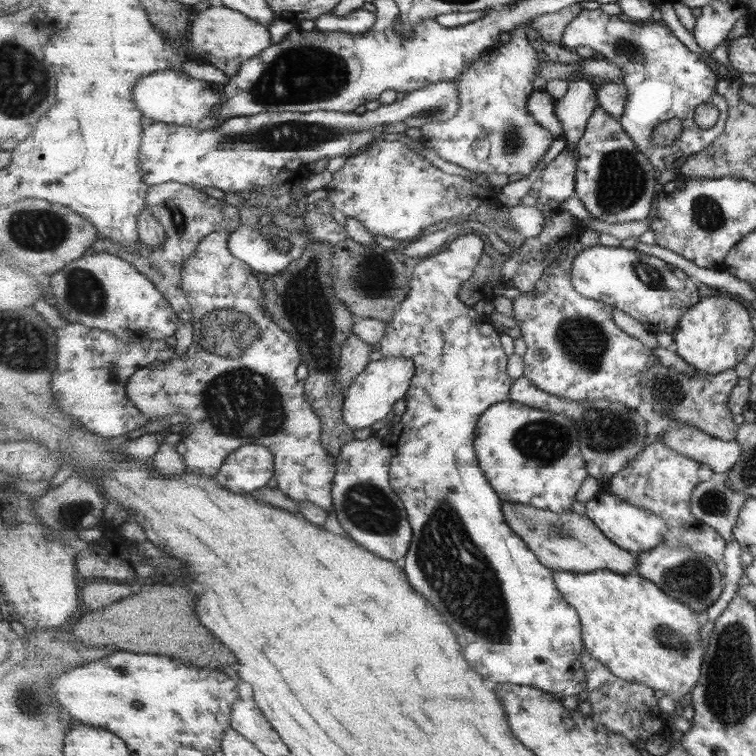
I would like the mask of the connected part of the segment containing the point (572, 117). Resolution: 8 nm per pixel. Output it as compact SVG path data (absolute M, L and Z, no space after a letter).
M583 78L577 82L571 82L569 92L561 98L556 99L556 113L564 125L564 138L568 145L577 144L585 134L589 117L593 116L595 109L599 106L597 94L597 81L590 78Z

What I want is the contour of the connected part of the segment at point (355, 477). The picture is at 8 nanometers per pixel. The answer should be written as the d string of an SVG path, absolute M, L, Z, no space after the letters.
M367 437L348 442L336 459L332 497L336 516L345 534L377 556L399 562L408 555L414 531L404 501L390 480L393 455L394 450L385 446L381 439Z

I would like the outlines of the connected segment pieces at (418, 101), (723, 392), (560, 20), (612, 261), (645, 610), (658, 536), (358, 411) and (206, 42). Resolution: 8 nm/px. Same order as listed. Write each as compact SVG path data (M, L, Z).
M440 82L400 95L390 105L381 105L377 110L359 110L357 112L313 111L313 112L262 112L253 116L236 116L227 119L221 126L203 130L178 124L153 121L144 127L140 163L145 182L150 186L178 182L187 186L206 190L209 187L220 188L224 194L242 194L253 189L269 186L273 177L282 168L297 169L300 165L317 162L323 158L352 156L363 151L368 145L381 139L383 134L402 134L407 128L422 128L430 122L441 122L455 118L461 103L458 82Z
M656 362L642 374L642 399L652 404L656 416L669 415L682 423L695 425L711 436L732 442L736 440L740 426L733 422L733 414L727 407L727 400L733 388L737 386L737 382L739 382L739 376L733 368L719 374L697 370L696 375L694 373L691 377Z
M573 4L563 11L547 13L532 20L532 28L539 34L539 40L563 44L566 28L581 14L583 6Z
M601 244L587 248L575 258L572 278L577 293L621 310L653 330L673 335L680 327L685 312L703 299L698 283L687 272L635 248Z
M611 570L587 573L554 571L554 578L561 594L580 614L584 645L597 660L600 660L613 674L628 680L640 682L649 688L663 690L675 702L688 702L689 695L702 677L702 666L708 648L701 640L701 625L705 612L699 612L669 595L652 580L638 574L622 575Z
M601 490L595 498L586 502L587 516L594 524L621 548L635 555L652 551L656 546L664 544L669 533L669 525L650 510L643 510L623 500L620 496L607 490Z
M385 357L371 361L368 367L355 377L353 386L349 386L344 400L344 421L354 430L369 428L375 422L383 420L398 400L404 399L415 376L413 359Z
M219 1L197 14L190 25L189 37L192 56L201 62L214 64L229 78L239 72L245 61L261 56L267 48L272 48L274 43L270 27Z

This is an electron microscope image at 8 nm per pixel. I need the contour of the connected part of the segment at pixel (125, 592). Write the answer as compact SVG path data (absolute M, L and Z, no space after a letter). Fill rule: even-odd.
M91 582L89 586L85 585L80 594L83 598L83 606L89 606L89 610L105 608L117 600L123 600L133 594L131 586L126 583L118 582Z

